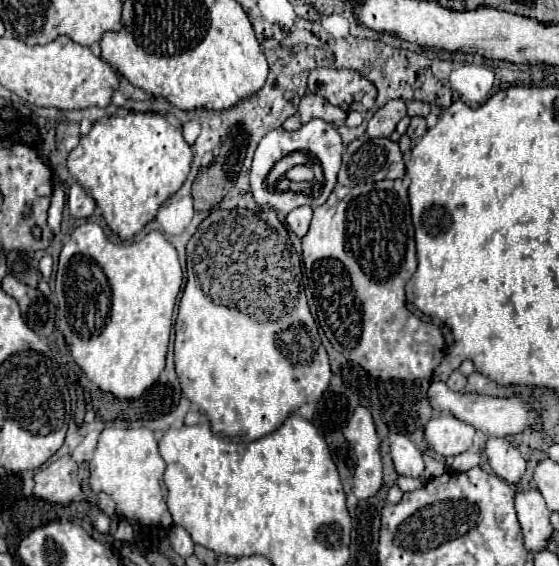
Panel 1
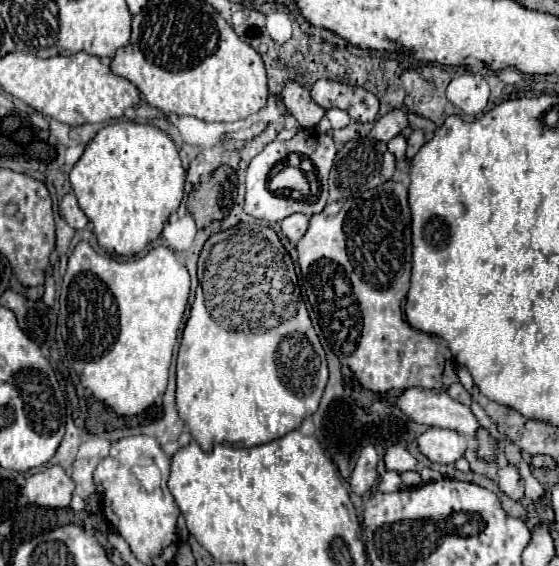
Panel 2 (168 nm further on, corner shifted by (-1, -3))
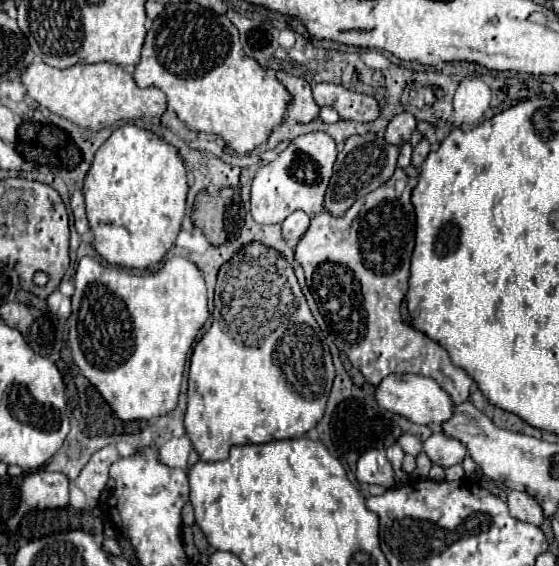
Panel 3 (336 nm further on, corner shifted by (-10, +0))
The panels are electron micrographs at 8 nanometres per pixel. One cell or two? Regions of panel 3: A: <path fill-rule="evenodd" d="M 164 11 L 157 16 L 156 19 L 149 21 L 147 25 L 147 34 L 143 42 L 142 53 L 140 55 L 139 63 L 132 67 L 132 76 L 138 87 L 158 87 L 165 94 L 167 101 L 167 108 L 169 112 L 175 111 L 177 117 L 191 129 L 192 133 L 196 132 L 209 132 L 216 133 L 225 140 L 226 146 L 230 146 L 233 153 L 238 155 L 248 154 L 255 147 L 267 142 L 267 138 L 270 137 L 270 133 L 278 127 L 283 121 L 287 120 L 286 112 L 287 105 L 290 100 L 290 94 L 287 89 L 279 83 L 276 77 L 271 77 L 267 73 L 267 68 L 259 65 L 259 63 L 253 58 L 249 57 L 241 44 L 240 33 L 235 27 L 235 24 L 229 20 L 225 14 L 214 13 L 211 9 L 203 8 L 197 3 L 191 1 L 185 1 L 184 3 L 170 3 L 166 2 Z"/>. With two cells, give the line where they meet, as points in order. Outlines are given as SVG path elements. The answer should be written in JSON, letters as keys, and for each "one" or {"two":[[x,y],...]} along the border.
{"A":"one"}

